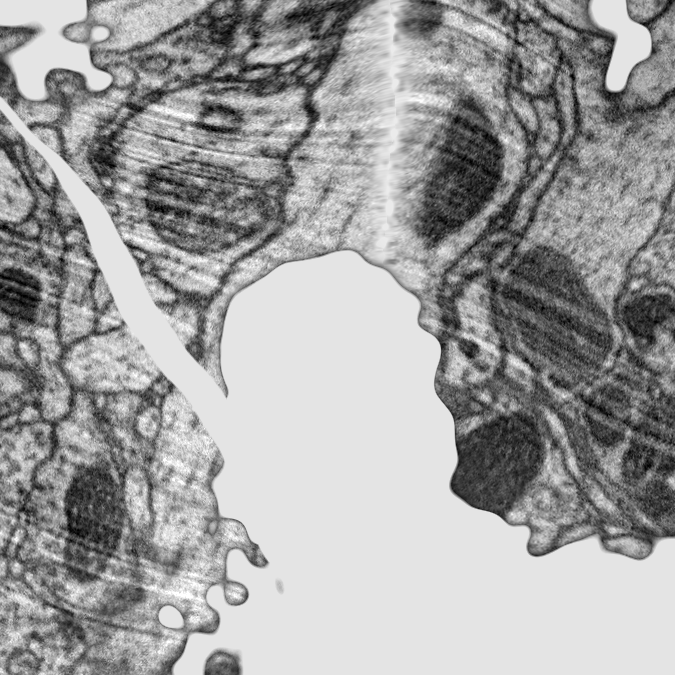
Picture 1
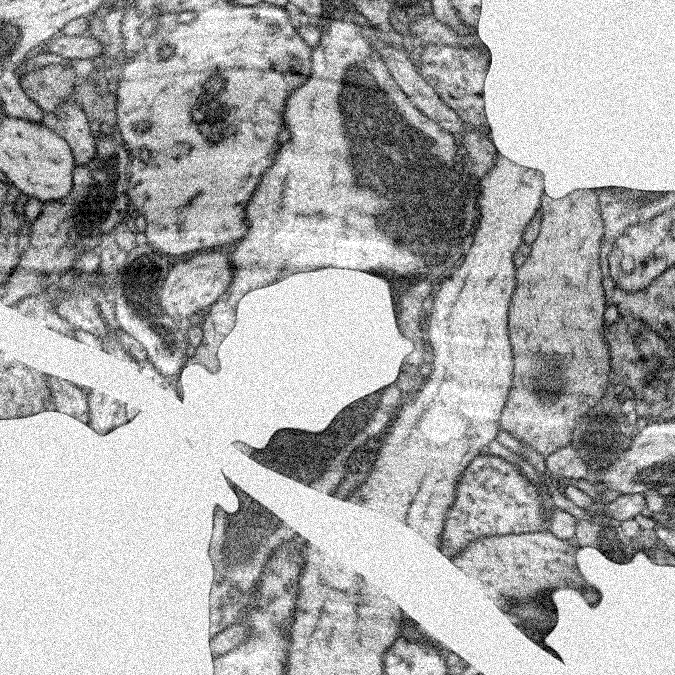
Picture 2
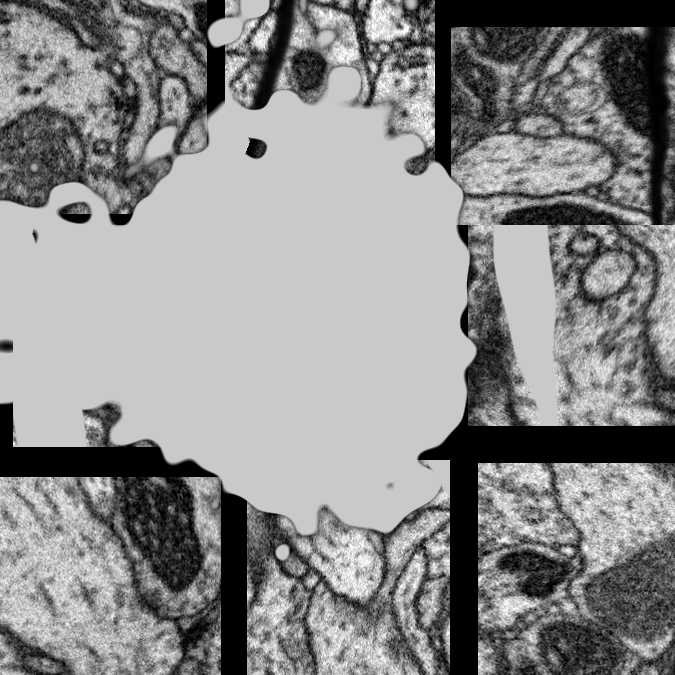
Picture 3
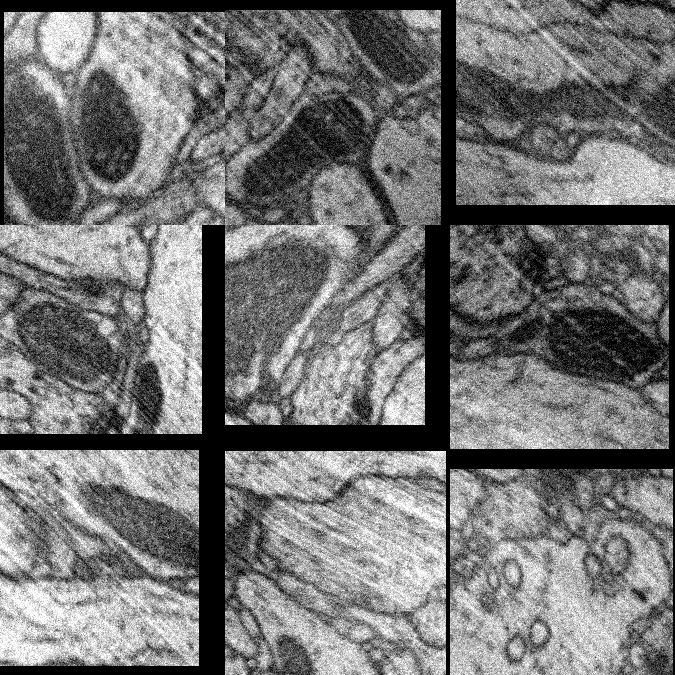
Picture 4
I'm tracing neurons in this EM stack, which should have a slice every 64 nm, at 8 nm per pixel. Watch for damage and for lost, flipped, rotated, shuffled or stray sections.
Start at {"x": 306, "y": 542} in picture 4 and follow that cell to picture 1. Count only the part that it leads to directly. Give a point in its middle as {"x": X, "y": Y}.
{"x": 610, "y": 198}

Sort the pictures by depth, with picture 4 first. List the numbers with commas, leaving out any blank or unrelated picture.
4, 2, 3, 1

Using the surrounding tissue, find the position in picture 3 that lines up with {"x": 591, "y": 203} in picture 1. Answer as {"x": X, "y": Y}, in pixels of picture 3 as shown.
{"x": 639, "y": 490}

